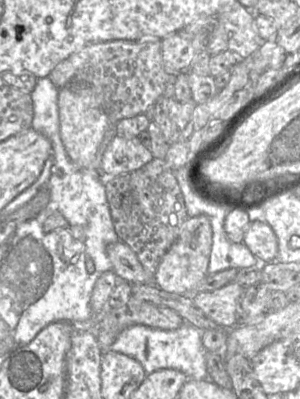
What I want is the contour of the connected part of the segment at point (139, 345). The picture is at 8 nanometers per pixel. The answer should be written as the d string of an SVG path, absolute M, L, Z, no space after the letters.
M184 322L175 330L161 330L145 325L133 325L124 329L109 348L136 359L144 368L146 375L160 369L176 369L184 373L188 379L208 379L206 368L206 352L201 331Z

